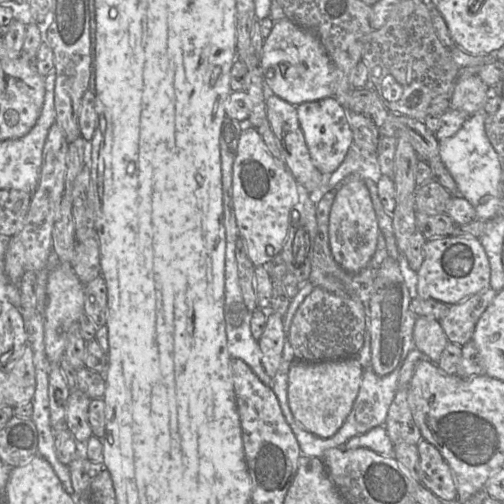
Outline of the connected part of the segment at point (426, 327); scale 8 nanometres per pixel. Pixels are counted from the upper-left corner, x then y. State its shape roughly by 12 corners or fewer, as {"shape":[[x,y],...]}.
{"shape":[[417,316],[413,347],[434,364],[448,344],[438,320]]}

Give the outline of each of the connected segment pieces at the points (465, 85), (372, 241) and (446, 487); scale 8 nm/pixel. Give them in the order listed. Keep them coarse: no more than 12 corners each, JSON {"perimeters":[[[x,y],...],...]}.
{"perimeters":[[[477,75],[456,78],[450,107],[483,111],[489,87]],[[350,175],[330,211],[329,244],[349,273],[375,252],[378,221],[364,179]],[[417,444],[420,482],[444,503],[457,489],[450,466],[438,449]]]}

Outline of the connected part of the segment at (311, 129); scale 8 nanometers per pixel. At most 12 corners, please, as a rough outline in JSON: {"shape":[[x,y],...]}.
{"shape":[[335,97],[296,107],[313,164],[323,175],[354,142]]}

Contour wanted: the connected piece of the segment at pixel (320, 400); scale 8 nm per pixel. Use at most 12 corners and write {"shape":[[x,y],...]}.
{"shape":[[294,361],[288,402],[321,437],[343,425],[364,369]]}

